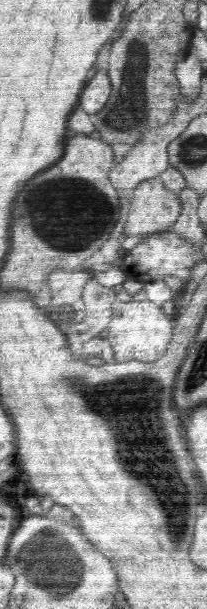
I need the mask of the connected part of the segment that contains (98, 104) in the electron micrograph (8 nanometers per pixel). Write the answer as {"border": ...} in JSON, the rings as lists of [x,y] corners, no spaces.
{"border":[[[97,68],[95,74],[93,74],[93,78],[89,80],[87,88],[83,88],[78,108],[89,115],[97,114],[109,102],[111,92],[112,86],[108,77],[108,70]]]}

